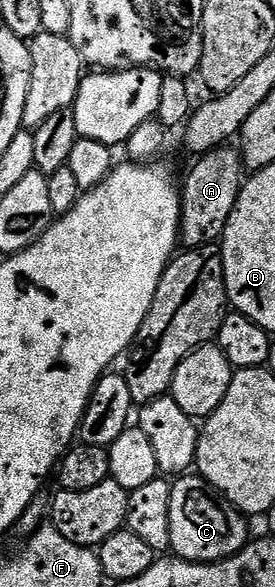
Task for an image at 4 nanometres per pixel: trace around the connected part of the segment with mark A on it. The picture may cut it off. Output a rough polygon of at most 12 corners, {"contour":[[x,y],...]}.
{"contour":[[235,145],[194,160],[181,183],[184,248],[218,244],[245,182]]}

